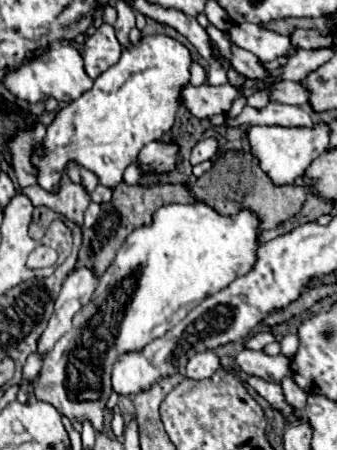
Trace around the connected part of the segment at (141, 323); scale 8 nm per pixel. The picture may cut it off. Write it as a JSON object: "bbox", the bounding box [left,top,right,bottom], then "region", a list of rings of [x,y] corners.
{"bbox":[35,203,259,431],"region":[[[171,203],[167,207],[161,207],[153,213],[153,221],[151,225],[143,225],[143,227],[137,227],[129,237],[127,241],[121,245],[121,249],[117,251],[113,263],[107,267],[107,271],[99,277],[99,285],[91,297],[91,301],[73,317],[73,327],[69,333],[65,333],[53,347],[53,351],[47,355],[47,359],[43,361],[43,369],[39,373],[39,381],[35,385],[35,397],[37,401],[45,401],[45,403],[51,403],[63,417],[71,419],[71,421],[77,421],[77,423],[83,423],[83,421],[89,421],[93,425],[95,431],[103,431],[103,425],[105,425],[105,405],[107,405],[107,399],[111,395],[111,369],[115,365],[115,361],[125,355],[125,353],[131,353],[131,351],[141,351],[147,343],[151,343],[153,339],[159,339],[163,337],[171,327],[175,327],[199,301],[203,301],[205,297],[209,295],[215,295],[217,291],[225,289],[231,281],[235,281],[237,277],[243,277],[247,275],[247,271],[251,271],[251,267],[255,265],[255,251],[259,247],[257,243],[257,235],[259,235],[259,219],[255,219],[255,213],[253,211],[239,211],[237,215],[231,215],[231,217],[223,217],[219,215],[215,209],[207,207],[205,203],[189,203],[189,205],[179,205],[179,203]]]}

